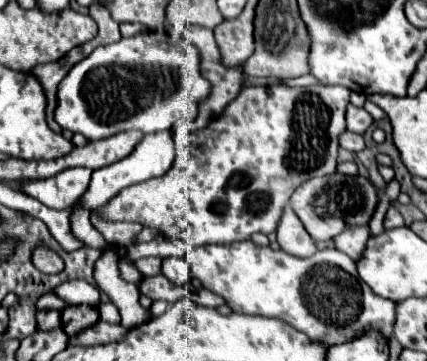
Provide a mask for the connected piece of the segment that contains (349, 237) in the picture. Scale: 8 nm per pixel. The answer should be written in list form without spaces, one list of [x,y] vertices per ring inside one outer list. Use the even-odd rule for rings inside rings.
[[[354,226],[354,228],[344,230],[338,238],[334,238],[334,244],[338,250],[346,252],[352,260],[358,260],[366,248],[368,238],[370,238],[368,226]]]

